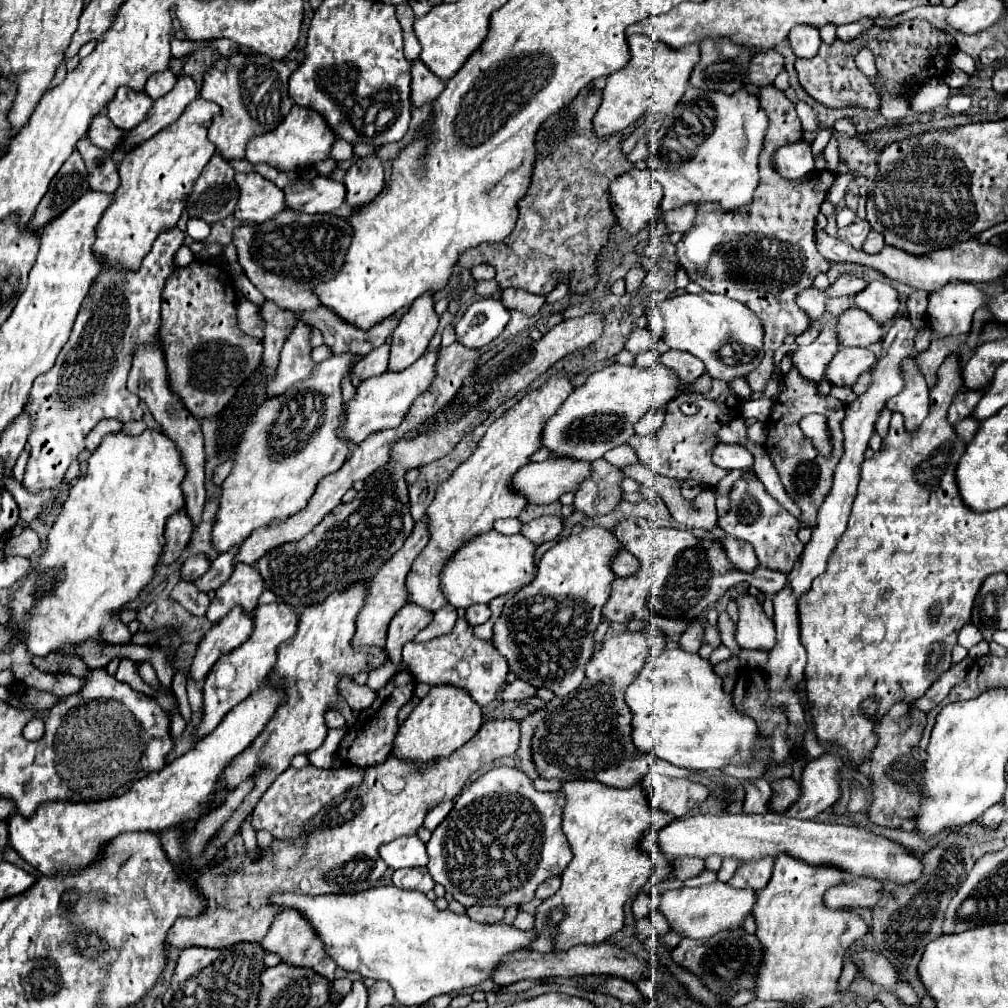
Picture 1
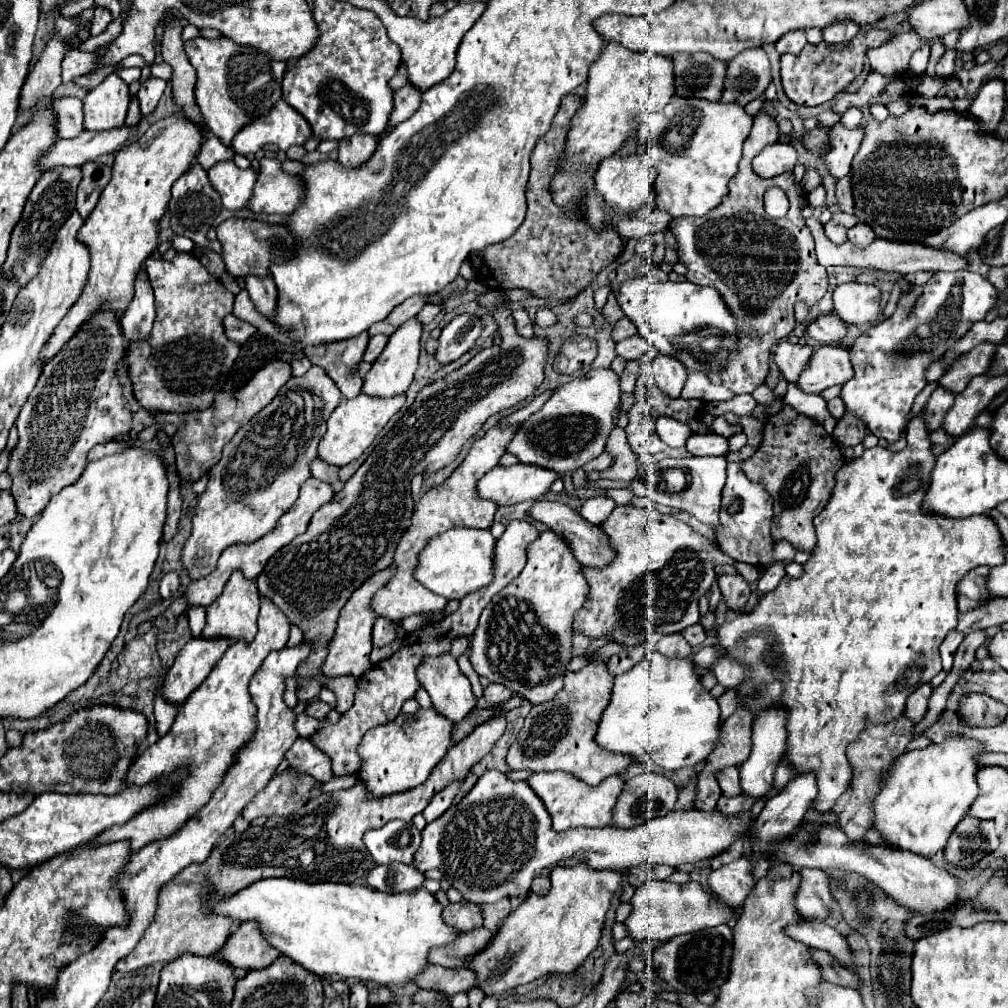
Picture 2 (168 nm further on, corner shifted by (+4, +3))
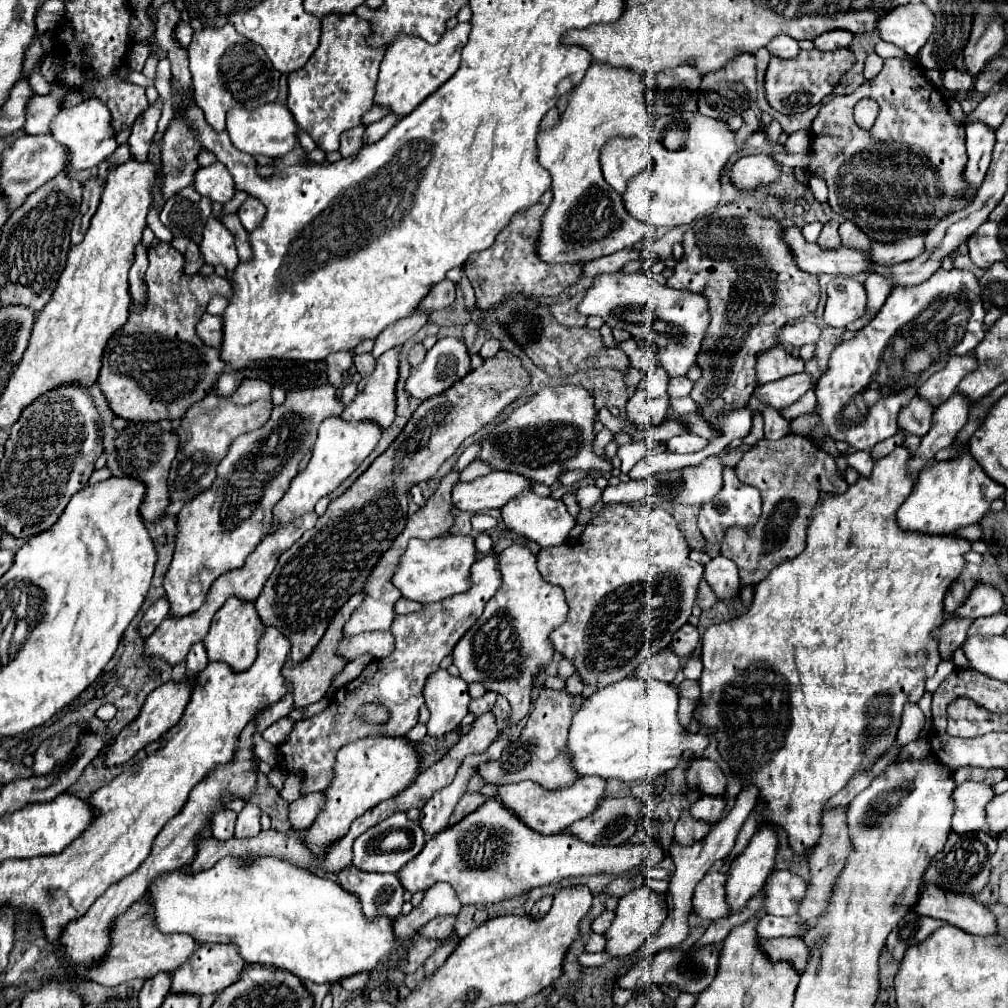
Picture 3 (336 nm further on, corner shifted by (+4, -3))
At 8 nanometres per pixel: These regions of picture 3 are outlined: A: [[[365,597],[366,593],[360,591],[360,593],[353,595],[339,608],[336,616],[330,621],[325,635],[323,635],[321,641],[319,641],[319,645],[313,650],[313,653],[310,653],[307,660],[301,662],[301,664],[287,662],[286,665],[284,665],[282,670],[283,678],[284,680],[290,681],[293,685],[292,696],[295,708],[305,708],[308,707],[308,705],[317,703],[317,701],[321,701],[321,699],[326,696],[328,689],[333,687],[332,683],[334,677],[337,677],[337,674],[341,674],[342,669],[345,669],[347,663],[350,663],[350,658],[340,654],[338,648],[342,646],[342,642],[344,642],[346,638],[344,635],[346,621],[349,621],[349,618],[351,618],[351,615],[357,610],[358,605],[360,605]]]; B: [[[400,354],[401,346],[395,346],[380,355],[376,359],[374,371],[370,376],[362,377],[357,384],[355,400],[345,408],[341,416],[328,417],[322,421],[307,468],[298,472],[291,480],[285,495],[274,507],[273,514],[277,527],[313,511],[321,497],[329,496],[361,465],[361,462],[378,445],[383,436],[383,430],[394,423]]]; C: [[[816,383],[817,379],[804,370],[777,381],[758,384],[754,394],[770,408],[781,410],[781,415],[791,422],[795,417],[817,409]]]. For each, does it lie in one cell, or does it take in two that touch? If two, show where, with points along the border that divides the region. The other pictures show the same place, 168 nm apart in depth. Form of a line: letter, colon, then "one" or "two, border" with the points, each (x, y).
A: one
B: two, border (339, 416), (347, 420), (367, 419), (384, 429)
C: two, border (813, 391), (809, 390), (795, 402), (781, 410)

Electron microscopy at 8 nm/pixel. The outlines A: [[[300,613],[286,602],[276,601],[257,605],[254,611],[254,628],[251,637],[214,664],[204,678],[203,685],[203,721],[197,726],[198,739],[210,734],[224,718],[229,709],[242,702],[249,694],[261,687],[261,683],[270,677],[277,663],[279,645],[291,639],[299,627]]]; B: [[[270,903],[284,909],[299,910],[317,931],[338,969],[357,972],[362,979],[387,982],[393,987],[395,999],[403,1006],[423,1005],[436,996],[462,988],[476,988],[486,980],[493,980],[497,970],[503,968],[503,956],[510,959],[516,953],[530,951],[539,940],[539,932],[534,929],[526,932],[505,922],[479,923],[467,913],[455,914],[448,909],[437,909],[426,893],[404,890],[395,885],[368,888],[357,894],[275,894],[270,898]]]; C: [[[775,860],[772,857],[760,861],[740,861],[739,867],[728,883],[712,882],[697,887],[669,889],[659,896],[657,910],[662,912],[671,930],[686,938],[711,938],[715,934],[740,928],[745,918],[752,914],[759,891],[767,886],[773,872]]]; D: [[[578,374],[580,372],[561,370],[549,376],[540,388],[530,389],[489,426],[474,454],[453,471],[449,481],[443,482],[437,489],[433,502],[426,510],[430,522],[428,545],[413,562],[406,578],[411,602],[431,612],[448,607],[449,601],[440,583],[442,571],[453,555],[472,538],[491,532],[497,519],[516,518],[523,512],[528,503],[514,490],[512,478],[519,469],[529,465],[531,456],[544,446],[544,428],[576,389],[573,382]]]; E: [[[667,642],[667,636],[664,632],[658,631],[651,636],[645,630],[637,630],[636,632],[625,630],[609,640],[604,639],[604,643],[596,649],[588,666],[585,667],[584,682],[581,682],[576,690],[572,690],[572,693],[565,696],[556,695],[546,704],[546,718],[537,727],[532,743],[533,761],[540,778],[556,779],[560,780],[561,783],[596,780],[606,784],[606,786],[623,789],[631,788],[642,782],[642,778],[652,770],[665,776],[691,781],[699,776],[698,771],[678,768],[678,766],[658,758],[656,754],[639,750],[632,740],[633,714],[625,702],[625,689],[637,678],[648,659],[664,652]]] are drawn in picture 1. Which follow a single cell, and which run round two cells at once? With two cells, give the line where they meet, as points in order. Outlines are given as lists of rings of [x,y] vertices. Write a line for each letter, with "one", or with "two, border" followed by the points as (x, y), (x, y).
A: one
B: one
C: two, border (727, 883), (738, 888), (748, 887), (757, 893)
D: one
E: one

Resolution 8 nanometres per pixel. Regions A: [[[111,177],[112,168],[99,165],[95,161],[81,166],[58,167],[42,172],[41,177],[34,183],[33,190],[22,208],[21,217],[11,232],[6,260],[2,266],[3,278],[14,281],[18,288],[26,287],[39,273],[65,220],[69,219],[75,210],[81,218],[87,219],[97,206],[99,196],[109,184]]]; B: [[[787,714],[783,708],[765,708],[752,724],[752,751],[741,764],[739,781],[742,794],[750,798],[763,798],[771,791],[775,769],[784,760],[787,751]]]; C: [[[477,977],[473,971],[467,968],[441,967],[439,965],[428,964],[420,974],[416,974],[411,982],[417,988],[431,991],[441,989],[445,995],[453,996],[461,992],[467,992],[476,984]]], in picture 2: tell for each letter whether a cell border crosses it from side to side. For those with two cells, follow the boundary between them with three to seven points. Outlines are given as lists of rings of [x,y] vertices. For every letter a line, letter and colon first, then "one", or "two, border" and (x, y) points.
A: two, border (81, 166), (80, 183), (75, 193), (76, 209)
B: one
C: one

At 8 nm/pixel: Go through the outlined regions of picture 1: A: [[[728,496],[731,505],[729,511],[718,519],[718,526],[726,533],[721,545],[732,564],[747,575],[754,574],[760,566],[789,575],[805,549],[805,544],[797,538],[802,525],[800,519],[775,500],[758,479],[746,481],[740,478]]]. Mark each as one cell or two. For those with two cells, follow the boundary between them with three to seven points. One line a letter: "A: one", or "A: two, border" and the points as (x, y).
A: two, border (726, 535), (746, 541), (752, 547), (756, 560), (760, 565)

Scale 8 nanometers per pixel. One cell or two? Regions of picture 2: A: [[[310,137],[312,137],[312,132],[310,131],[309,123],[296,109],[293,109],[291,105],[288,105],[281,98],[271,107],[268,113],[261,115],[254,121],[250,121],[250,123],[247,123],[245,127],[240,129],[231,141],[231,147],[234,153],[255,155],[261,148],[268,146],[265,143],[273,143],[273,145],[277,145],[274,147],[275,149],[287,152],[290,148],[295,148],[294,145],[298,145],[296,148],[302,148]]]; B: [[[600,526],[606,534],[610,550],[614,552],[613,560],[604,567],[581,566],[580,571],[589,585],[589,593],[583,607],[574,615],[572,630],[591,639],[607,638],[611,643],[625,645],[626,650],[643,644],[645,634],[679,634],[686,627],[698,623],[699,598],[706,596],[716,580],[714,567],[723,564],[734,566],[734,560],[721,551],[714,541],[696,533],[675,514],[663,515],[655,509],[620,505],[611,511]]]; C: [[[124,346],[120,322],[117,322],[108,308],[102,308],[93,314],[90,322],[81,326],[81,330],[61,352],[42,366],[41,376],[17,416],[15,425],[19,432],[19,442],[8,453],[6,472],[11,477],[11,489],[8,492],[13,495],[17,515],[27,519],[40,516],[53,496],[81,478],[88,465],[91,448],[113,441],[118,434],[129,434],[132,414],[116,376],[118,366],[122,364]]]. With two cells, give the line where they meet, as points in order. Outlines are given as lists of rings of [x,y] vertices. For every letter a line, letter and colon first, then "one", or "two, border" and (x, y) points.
A: one
B: one
C: one

